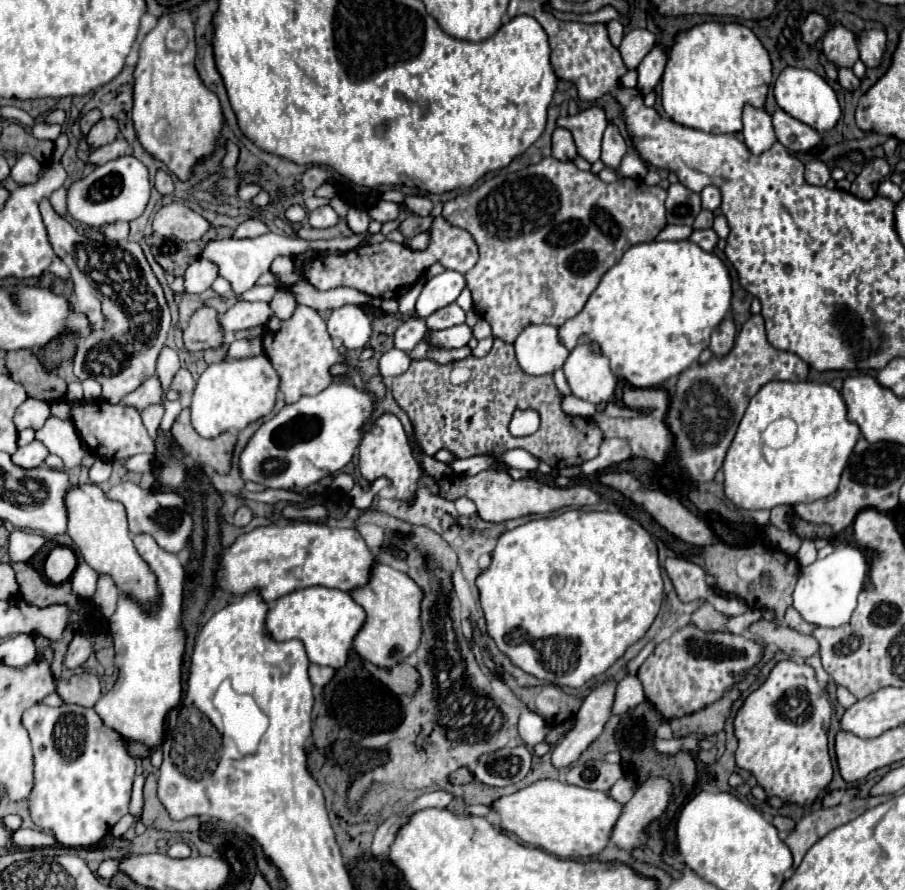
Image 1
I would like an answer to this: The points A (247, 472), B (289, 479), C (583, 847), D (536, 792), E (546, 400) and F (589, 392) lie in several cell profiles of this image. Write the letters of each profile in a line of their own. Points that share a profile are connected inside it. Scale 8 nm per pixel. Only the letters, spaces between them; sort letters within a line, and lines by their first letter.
A B
C D
E
F

